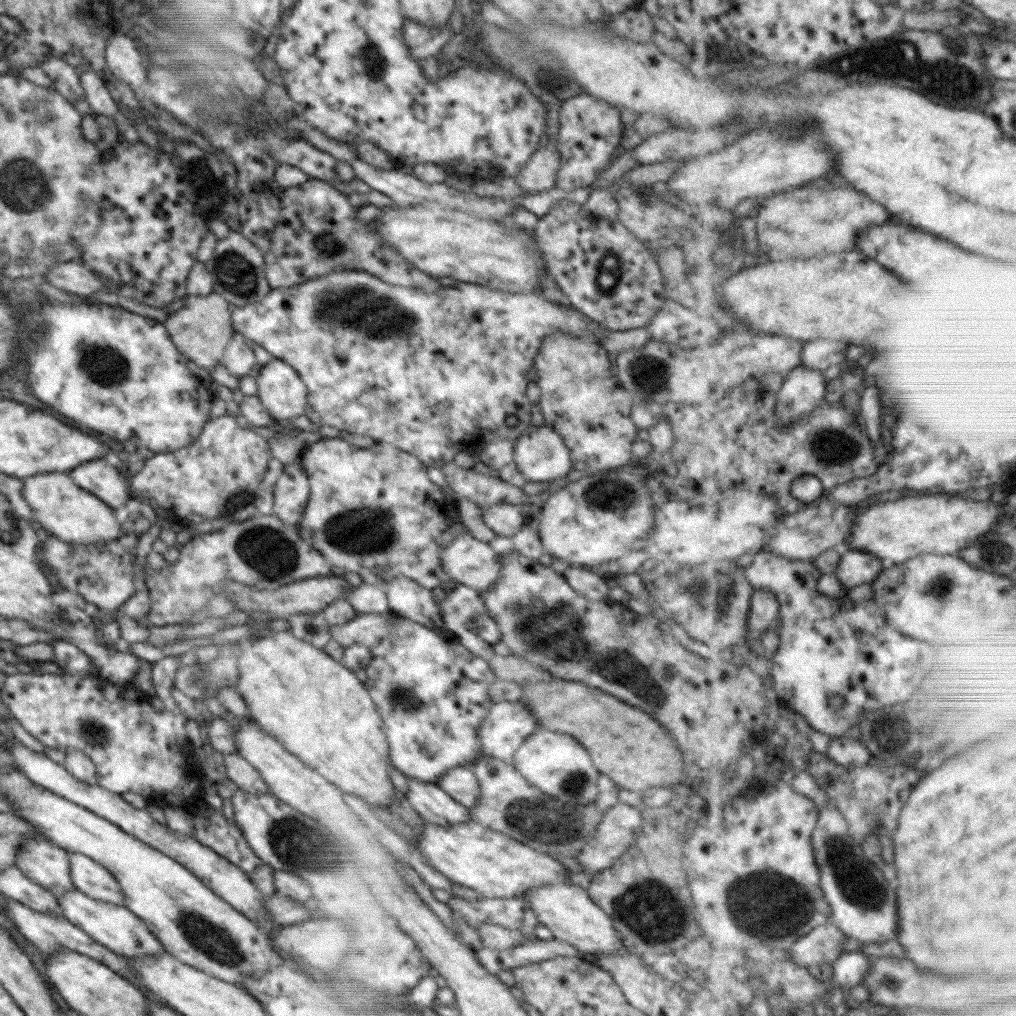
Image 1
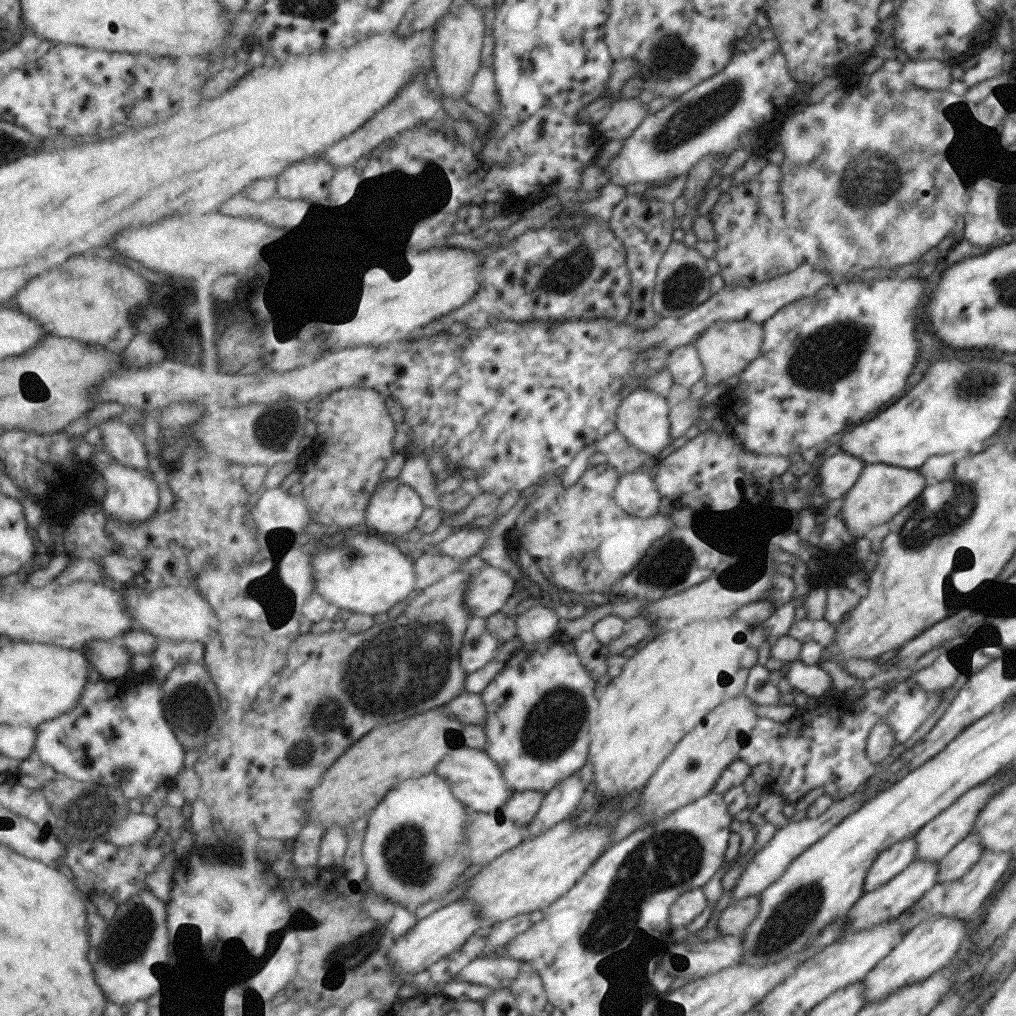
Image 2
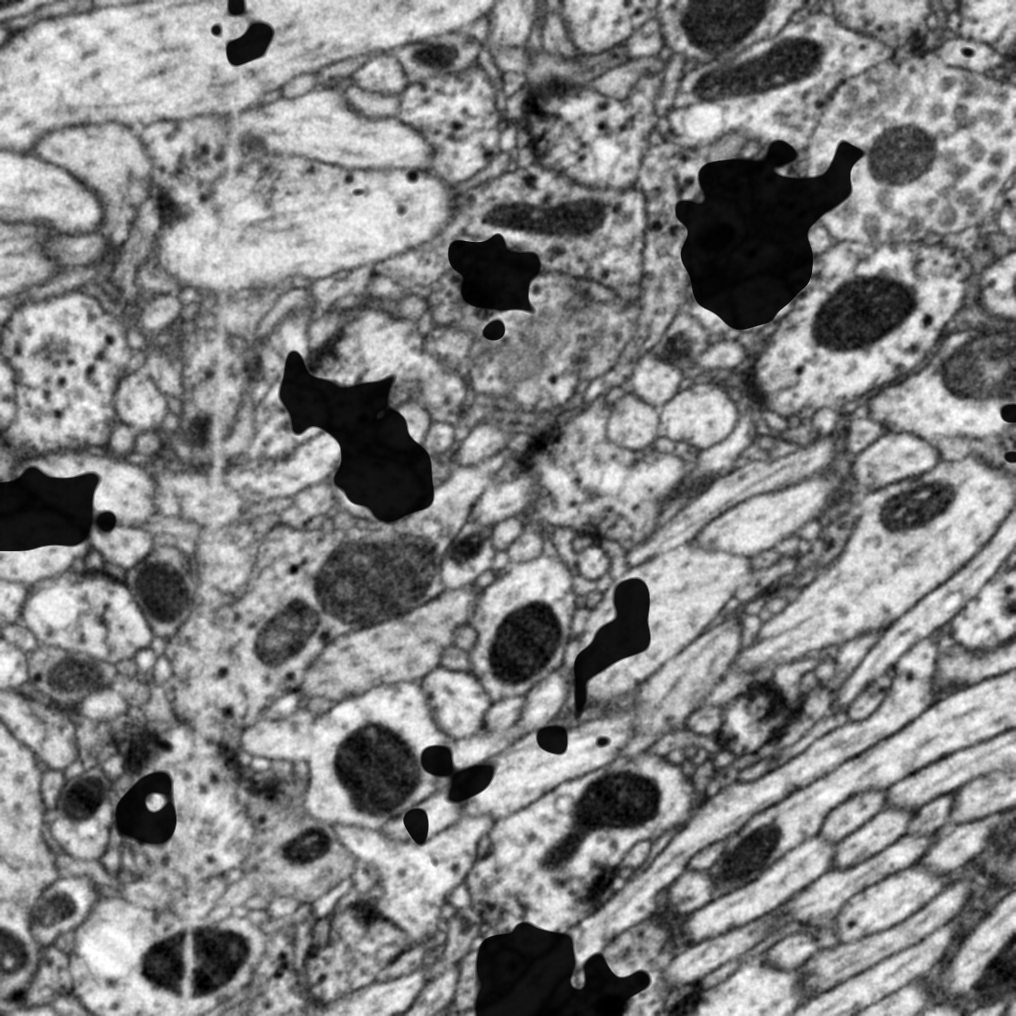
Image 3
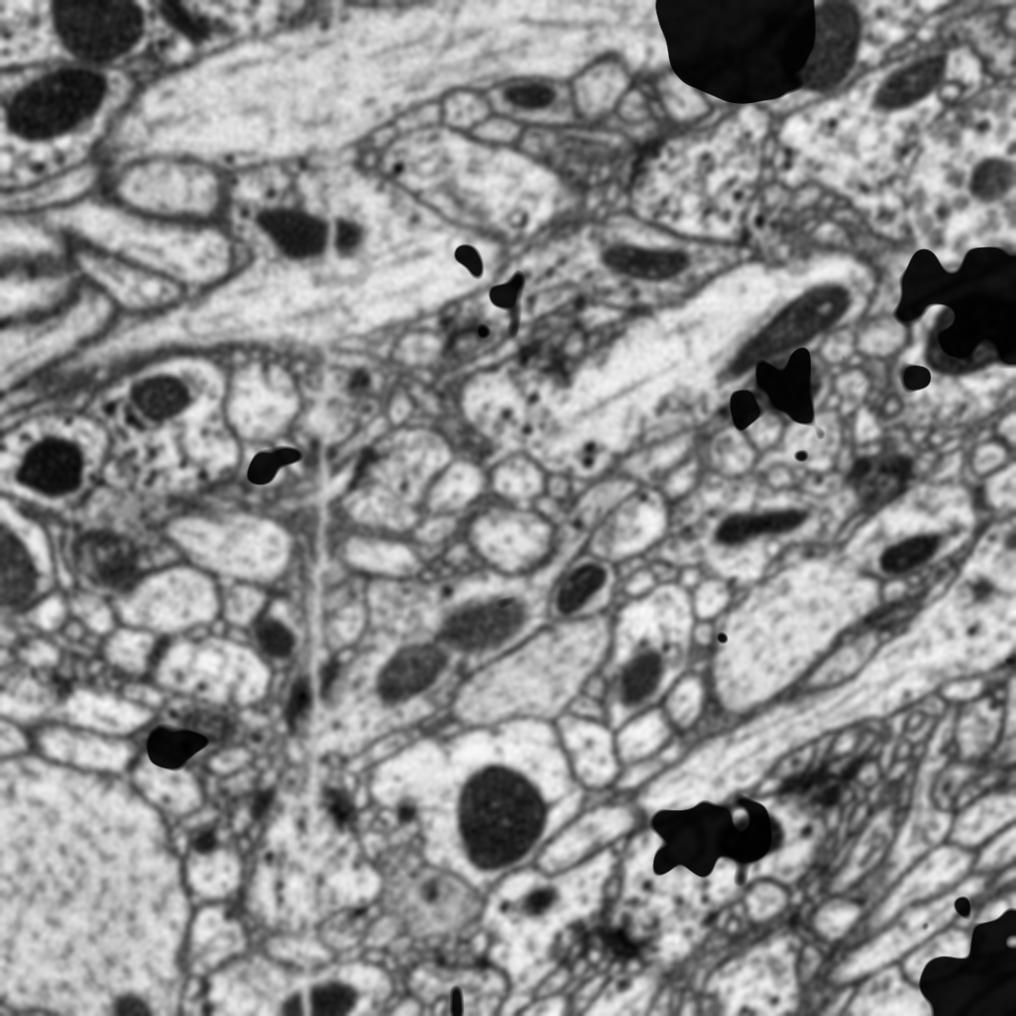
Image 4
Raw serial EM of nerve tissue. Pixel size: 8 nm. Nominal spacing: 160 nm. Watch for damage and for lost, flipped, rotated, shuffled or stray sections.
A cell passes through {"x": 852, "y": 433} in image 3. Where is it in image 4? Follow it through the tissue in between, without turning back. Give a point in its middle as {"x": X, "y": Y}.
{"x": 987, "y": 458}

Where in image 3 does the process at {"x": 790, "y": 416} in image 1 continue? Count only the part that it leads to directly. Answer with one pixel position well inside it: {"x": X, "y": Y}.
{"x": 136, "y": 399}

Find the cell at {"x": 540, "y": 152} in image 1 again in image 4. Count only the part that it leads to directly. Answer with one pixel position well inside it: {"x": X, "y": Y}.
{"x": 463, "y": 110}

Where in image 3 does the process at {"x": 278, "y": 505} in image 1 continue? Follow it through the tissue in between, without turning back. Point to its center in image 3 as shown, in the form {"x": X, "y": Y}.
{"x": 634, "y": 426}

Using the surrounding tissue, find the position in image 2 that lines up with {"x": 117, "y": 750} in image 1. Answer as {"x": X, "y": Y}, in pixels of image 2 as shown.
{"x": 839, "y": 751}

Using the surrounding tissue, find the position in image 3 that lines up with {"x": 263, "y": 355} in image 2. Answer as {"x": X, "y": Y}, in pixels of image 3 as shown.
{"x": 282, "y": 247}

